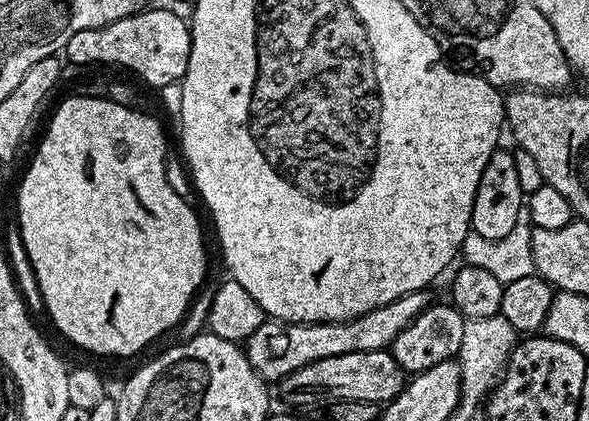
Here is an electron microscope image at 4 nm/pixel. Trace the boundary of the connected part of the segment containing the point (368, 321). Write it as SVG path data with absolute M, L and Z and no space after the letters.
M431 291L402 294L402 298L394 298L394 302L386 302L386 306L378 306L366 314L353 320L342 322L322 322L321 324L285 324L283 322L265 322L261 328L246 341L246 351L250 358L250 366L266 382L284 380L294 370L306 366L310 362L318 362L318 358L330 358L334 354L358 354L378 350L391 349L394 338L427 310L433 303Z

